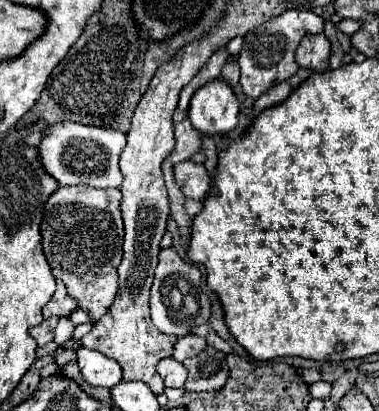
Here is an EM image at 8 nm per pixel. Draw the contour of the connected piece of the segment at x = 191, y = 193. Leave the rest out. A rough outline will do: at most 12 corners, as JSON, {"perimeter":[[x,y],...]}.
{"perimeter":[[191,160],[173,168],[185,198],[203,200],[209,178],[203,164]]}

